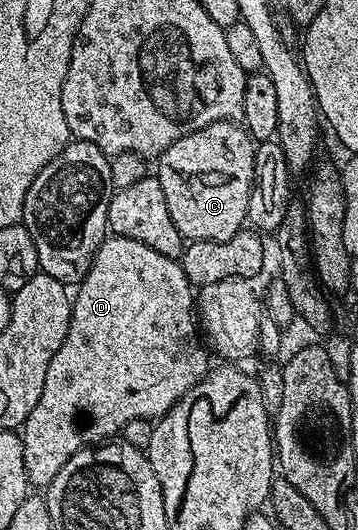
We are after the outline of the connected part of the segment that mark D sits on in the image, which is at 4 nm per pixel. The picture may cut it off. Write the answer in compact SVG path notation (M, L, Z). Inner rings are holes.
M110 234L99 245L99 249L91 261L91 269L85 274L85 278L81 280L76 288L71 302L73 315L69 319L67 337L63 341L63 345L59 345L55 357L51 357L51 365L47 365L47 381L43 381L43 393L39 397L39 405L35 405L35 409L31 409L25 426L20 432L23 441L23 465L27 469L30 488L33 489L48 488L49 483L55 481L55 473L59 473L59 469L63 469L63 465L67 465L67 461L71 461L71 457L75 453L79 453L86 445L100 445L120 436L128 423L136 419L156 421L162 415L166 415L211 370L211 364L209 364L211 355L203 346L203 339L199 334L193 284L187 281L187 277L177 259L163 257L163 253L155 253L155 249L151 249L151 245L143 245L143 241L131 241L131 237L119 237Z

